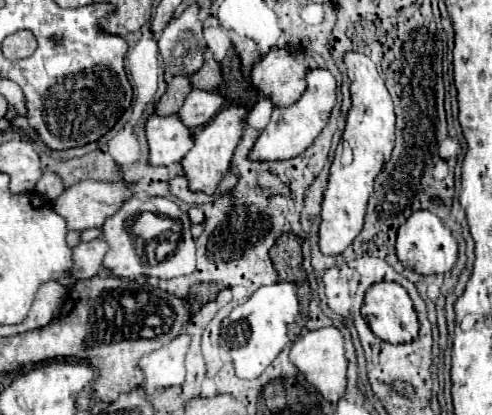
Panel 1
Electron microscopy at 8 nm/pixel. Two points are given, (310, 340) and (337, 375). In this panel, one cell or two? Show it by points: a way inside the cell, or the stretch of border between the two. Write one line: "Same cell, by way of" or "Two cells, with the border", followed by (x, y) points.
Same cell, by way of (319, 362)

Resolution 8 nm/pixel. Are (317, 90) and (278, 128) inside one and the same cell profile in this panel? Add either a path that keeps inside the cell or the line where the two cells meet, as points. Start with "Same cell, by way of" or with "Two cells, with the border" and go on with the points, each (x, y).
Same cell, by way of (303, 117)

